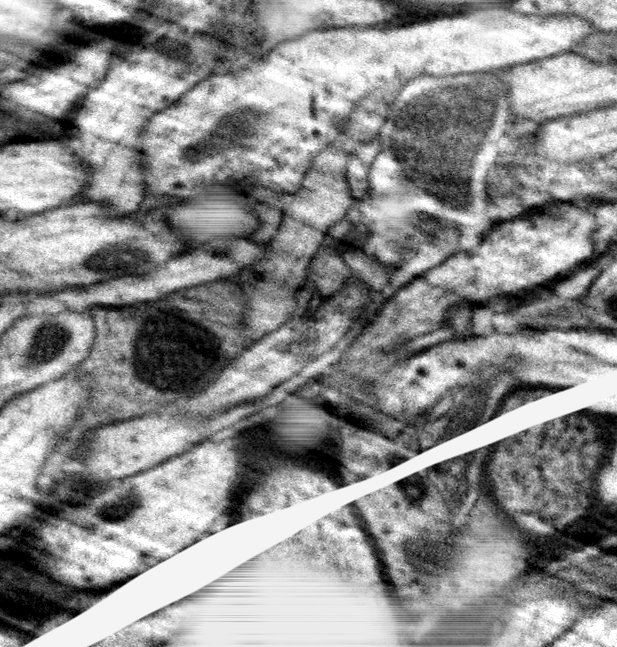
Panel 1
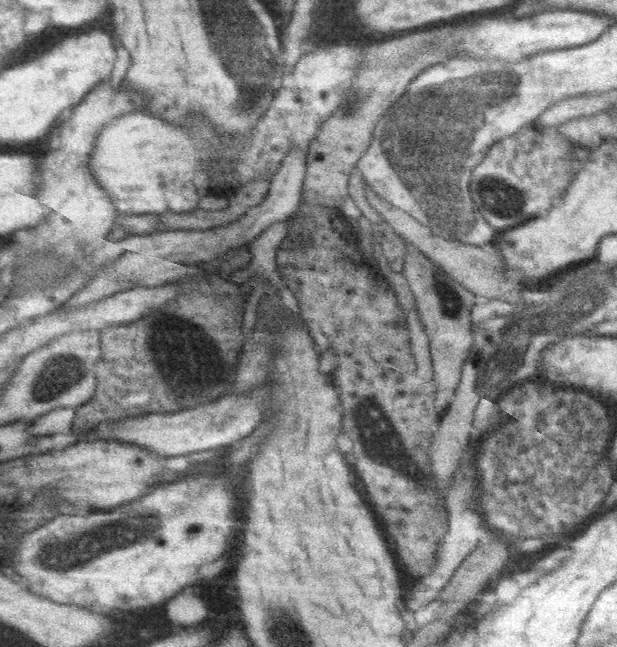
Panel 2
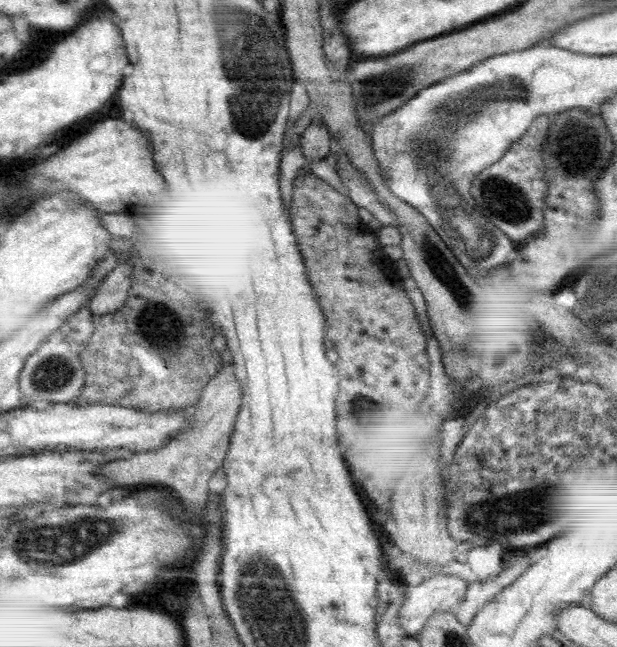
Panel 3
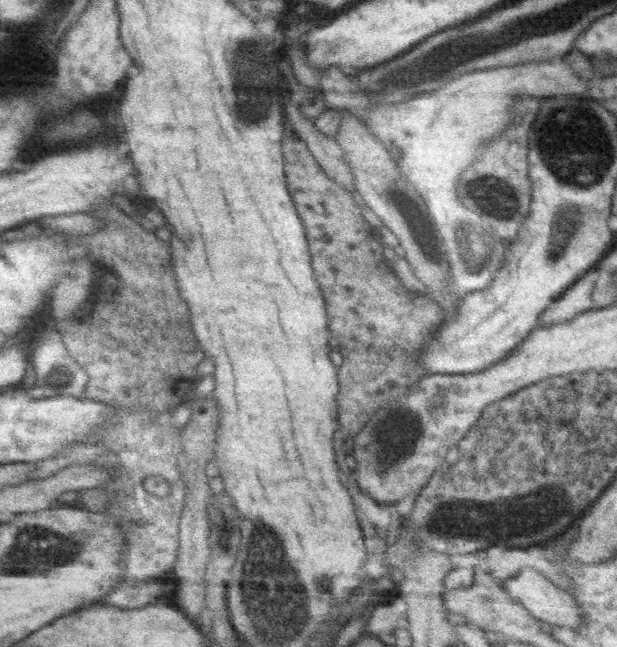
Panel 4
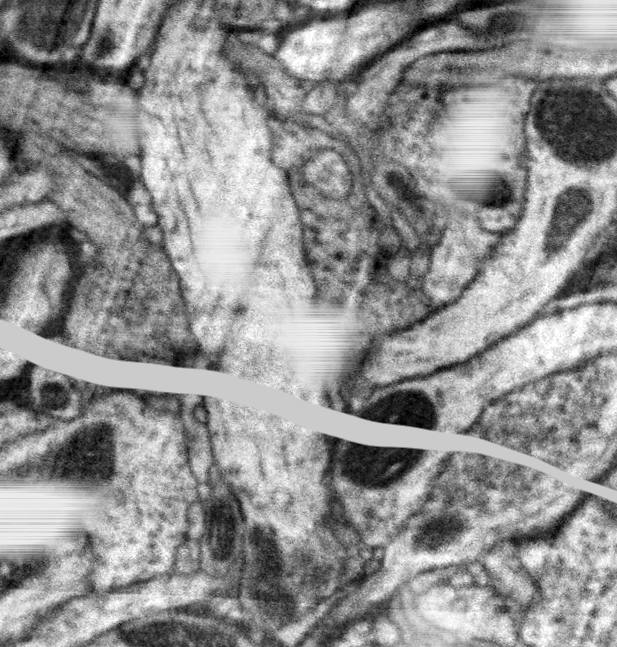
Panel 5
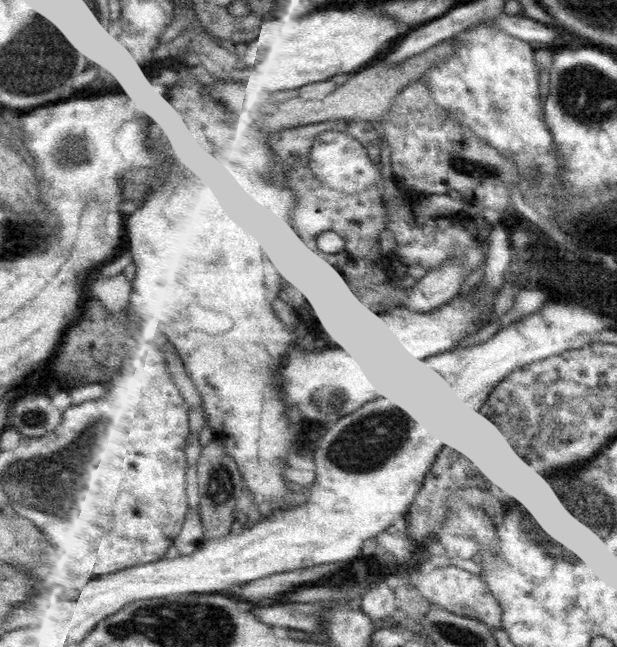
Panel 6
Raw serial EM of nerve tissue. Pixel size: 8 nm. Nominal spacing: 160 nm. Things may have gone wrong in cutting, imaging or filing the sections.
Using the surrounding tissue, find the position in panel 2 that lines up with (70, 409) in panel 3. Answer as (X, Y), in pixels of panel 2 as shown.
(81, 414)

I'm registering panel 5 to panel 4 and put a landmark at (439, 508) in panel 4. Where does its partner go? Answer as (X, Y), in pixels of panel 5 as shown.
(436, 518)

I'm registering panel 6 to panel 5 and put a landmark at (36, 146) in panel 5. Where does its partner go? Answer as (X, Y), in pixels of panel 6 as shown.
(13, 185)

